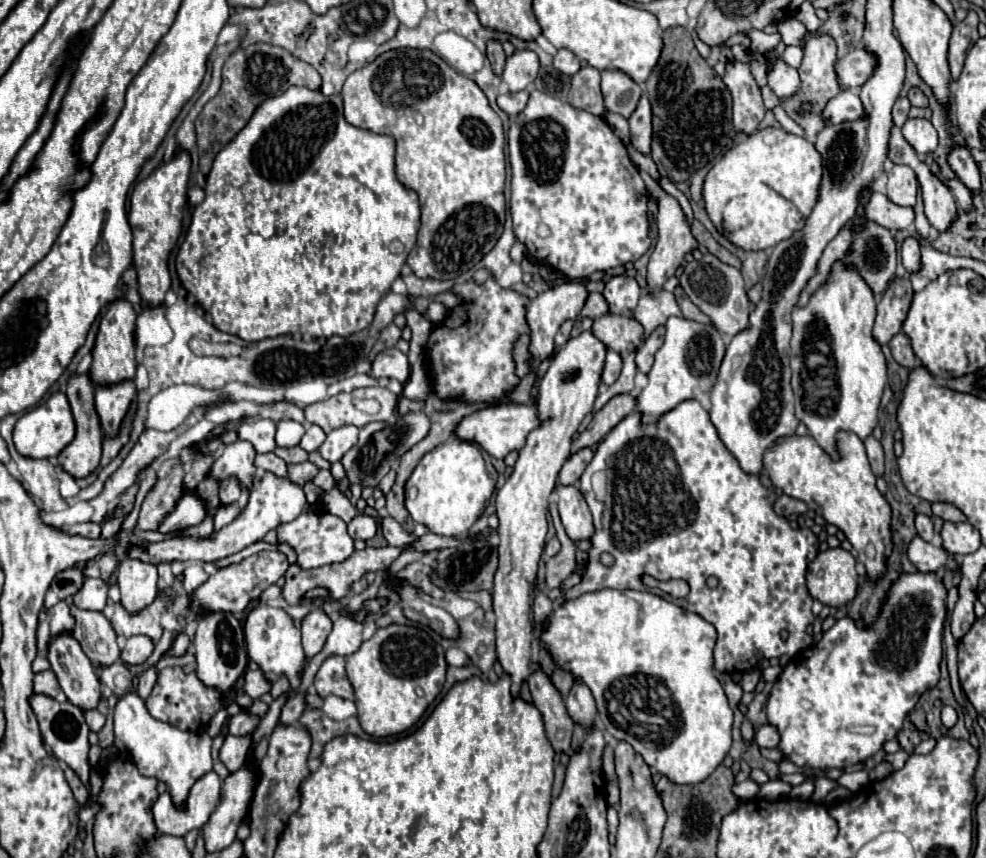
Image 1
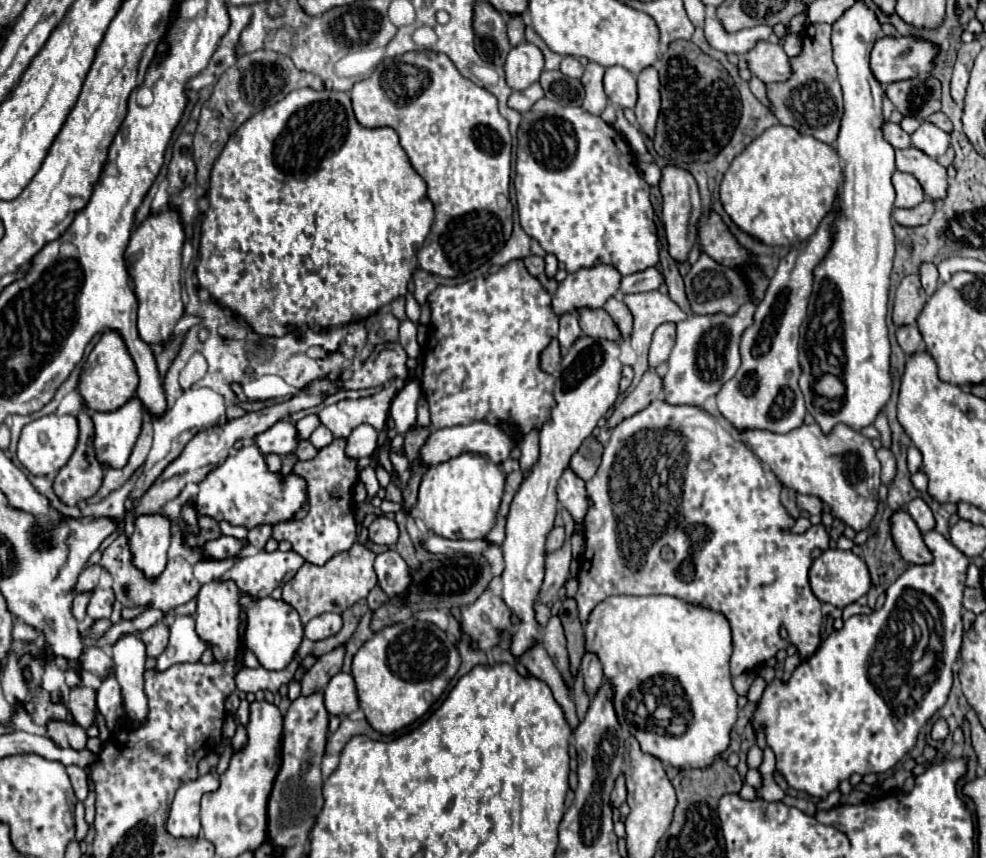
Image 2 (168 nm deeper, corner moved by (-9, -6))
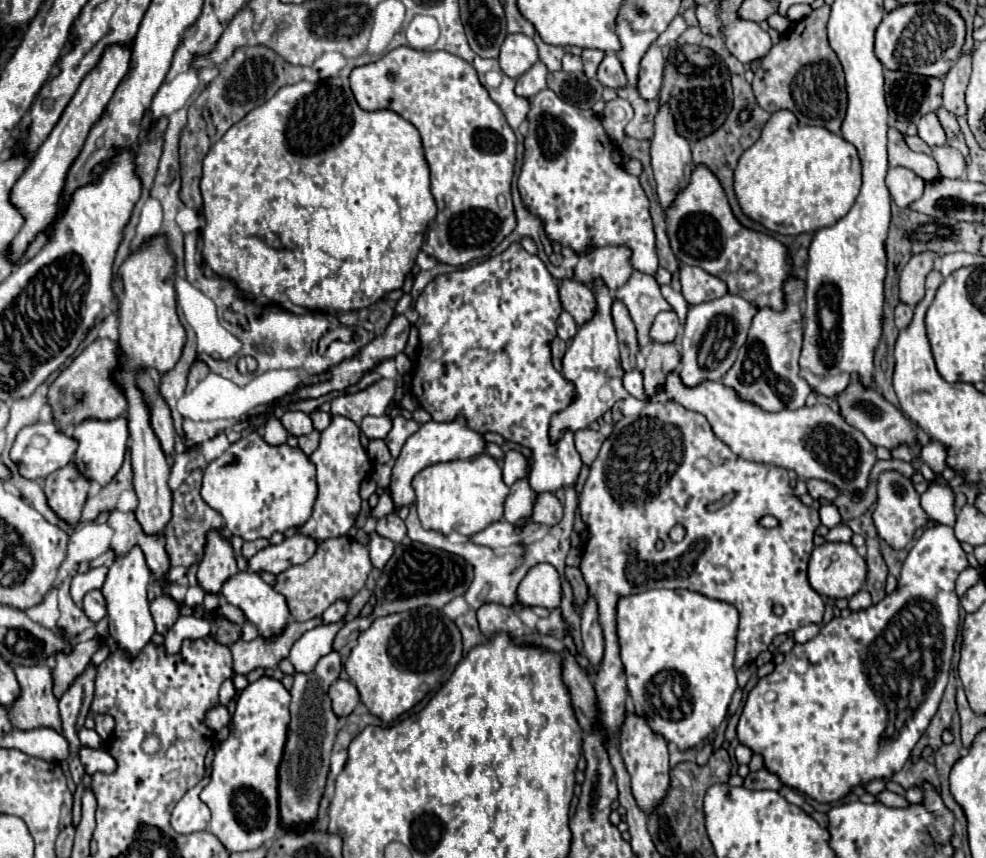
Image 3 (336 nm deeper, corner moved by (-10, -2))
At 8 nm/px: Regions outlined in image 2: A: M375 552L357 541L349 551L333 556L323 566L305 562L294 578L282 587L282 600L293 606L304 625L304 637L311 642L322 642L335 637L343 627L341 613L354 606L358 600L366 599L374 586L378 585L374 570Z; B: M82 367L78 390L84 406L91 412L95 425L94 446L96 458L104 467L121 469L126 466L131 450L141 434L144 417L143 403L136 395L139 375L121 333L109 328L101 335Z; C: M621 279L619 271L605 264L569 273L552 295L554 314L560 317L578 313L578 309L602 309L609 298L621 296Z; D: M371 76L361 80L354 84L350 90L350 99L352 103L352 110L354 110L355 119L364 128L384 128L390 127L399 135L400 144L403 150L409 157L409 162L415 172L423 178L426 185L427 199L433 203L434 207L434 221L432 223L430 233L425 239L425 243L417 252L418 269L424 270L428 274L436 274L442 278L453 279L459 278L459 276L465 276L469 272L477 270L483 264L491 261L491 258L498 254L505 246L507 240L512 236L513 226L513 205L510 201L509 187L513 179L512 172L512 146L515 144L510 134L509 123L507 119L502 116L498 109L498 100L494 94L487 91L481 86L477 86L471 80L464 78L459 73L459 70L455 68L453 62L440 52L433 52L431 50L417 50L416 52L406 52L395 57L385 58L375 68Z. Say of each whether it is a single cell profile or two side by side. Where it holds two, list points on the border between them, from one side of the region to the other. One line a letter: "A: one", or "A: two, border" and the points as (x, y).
A: two, border (339, 615), (334, 612), (323, 612), (315, 615), (304, 625)
B: two, border (135, 395), (115, 409), (94, 411)
C: one
D: one

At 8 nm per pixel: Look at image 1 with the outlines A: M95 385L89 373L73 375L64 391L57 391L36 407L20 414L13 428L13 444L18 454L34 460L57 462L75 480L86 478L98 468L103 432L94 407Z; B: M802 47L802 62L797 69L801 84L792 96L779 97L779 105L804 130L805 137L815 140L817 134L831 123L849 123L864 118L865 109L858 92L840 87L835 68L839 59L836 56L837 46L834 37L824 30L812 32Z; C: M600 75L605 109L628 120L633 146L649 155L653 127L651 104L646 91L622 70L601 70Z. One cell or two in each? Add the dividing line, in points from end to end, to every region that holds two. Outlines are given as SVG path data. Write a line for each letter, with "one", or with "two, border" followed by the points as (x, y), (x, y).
A: two, border (64, 391), (73, 417), (75, 432), (73, 438), (57, 454), (55, 460)
B: two, border (841, 89), (827, 102), (822, 111), (823, 116), (830, 123)
C: two, border (644, 90), (635, 105), (627, 119)

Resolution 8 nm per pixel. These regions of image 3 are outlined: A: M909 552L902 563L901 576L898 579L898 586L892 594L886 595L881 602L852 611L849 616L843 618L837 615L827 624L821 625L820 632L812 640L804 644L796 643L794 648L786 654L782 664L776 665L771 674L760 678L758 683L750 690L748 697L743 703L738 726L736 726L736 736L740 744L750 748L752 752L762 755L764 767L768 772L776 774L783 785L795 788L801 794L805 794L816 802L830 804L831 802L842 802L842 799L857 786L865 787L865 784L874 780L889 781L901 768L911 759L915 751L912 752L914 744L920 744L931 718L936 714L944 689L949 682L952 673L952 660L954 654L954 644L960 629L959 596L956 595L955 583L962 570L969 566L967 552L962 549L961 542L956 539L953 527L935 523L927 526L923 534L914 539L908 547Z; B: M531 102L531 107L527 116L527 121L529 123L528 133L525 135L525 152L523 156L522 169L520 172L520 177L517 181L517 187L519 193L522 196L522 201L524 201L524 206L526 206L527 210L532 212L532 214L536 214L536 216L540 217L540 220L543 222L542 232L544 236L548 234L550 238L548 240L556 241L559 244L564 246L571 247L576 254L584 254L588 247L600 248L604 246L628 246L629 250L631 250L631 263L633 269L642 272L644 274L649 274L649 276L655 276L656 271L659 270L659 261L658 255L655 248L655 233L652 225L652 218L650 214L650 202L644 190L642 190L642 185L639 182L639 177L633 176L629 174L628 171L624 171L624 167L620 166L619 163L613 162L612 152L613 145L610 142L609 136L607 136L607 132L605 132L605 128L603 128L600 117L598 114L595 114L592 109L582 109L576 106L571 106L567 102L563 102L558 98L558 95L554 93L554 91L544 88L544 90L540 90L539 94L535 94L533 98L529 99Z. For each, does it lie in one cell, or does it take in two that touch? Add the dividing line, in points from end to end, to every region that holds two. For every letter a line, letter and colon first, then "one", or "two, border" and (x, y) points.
A: one
B: one

